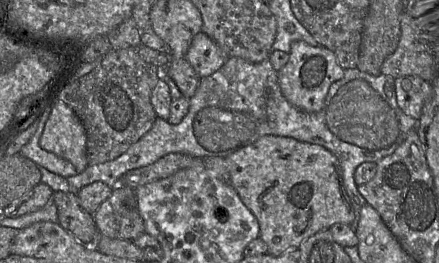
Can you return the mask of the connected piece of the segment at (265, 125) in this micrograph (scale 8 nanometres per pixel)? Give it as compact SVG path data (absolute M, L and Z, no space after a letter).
M239 57L228 58L219 70L201 78L195 94L189 99L189 110L179 124L172 125L167 120L157 117L151 129L122 155L108 162L88 165L81 173L78 173L69 161L41 148L40 138L47 119L48 115L44 114L39 121L36 132L30 141L22 147L20 154L38 166L67 178L70 186L69 192L74 194L77 194L83 187L98 181L113 189L119 184L120 178L126 172L153 164L170 153L183 153L195 157L226 158L265 135L292 137L301 142L323 146L332 152L340 163L344 185L355 211L355 219L350 224L354 231L356 231L359 222L360 209L367 203L355 182L355 169L364 162L377 163L382 158L392 154L403 143L408 133L418 126L418 120L405 114L398 106L395 79L392 76L385 74L374 76L357 68L345 69L343 78L331 84L323 108L318 112L308 113L291 105L283 96L278 82L278 72L273 68L269 58L259 63L252 63Z

